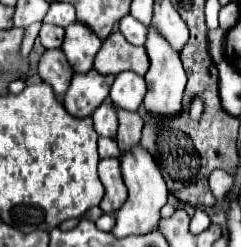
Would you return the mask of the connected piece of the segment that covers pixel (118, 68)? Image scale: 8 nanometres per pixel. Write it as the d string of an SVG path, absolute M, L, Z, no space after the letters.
M115 30L101 46L95 56L95 70L101 74L113 74L133 70L143 76L149 68L149 58L143 46L133 46L125 40L125 36Z

